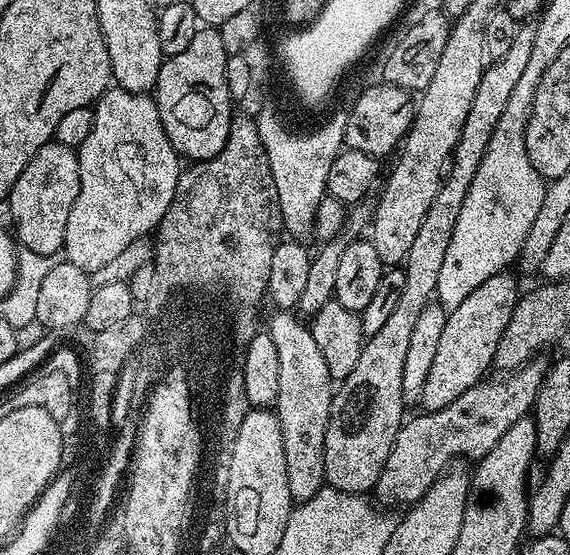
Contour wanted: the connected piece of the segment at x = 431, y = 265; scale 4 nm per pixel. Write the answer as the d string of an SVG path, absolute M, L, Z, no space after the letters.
M532 22L520 24L518 34L506 54L495 57L485 67L482 82L478 82L470 114L466 114L466 126L458 138L458 146L452 152L452 159L446 168L446 175L440 182L438 194L434 194L434 203L426 210L422 226L414 242L410 245L410 254L402 267L406 274L406 287L399 301L390 313L390 319L378 330L378 334L364 341L362 358L358 358L354 370L339 381L332 398L332 417L326 426L326 446L324 447L324 478L327 487L340 492L368 494L375 489L378 478L390 458L394 438L400 425L406 419L406 405L402 398L402 370L406 366L406 350L410 350L410 338L414 335L414 322L418 314L428 304L433 303L438 273L442 271L442 262L446 250L450 247L450 238L454 238L454 226L458 214L462 214L462 202L470 194L470 182L482 166L482 158L490 146L490 134L502 118L502 109L521 78L534 46L536 25Z

